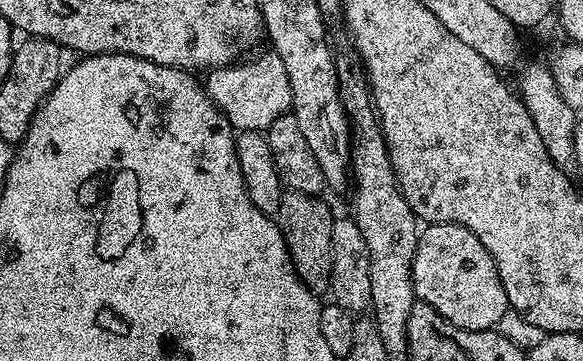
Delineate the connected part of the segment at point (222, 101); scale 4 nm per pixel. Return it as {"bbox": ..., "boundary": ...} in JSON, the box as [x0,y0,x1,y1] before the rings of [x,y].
{"bbox":[204,51,292,131],"boundary":[[[267,51],[259,57],[252,58],[251,61],[245,61],[209,70],[205,74],[204,88],[214,106],[230,120],[235,130],[265,131],[272,123],[276,123],[276,119],[291,112],[292,87],[288,83],[288,71],[284,71],[280,55],[273,51]]]}

